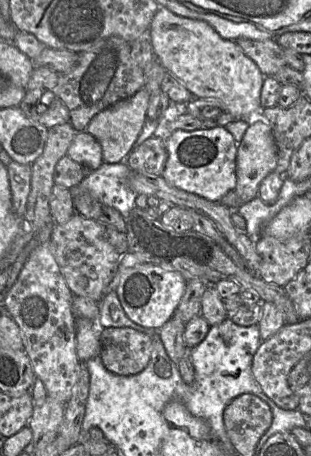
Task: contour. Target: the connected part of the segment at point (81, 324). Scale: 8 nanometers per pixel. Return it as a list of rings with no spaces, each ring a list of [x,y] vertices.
[[[76,317],[76,353],[82,363],[99,356],[103,329],[99,319]]]

